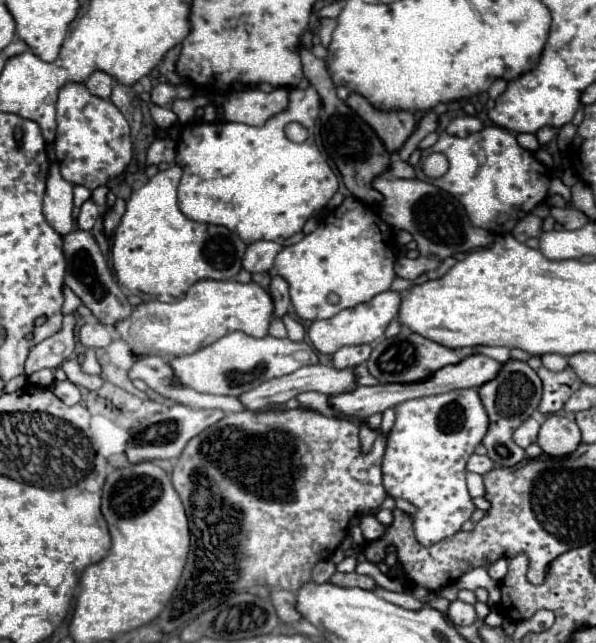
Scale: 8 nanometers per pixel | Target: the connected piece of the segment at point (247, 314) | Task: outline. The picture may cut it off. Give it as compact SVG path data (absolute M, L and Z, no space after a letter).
M199 280L177 302L165 304L151 300L135 306L129 318L115 324L115 330L137 356L183 356L193 354L235 330L241 330L253 338L263 338L271 316L273 300L259 284L241 284L237 280Z

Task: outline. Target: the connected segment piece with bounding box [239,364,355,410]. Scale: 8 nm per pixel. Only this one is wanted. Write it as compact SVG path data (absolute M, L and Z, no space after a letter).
M311 364L311 366L303 366L299 368L297 372L289 374L289 376L281 376L281 378L273 378L269 382L263 382L259 384L257 388L241 394L241 402L249 408L249 410L257 410L257 408L263 408L267 404L283 404L291 398L295 398L297 394L301 392L309 392L309 390L315 390L315 392L321 392L321 394L339 394L341 390L353 390L355 388L355 374L353 370L335 370L331 366L321 366L321 364Z

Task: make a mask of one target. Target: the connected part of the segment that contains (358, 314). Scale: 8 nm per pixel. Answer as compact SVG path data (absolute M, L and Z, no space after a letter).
M387 290L387 292L381 292L377 296L373 296L369 302L363 302L363 304L357 304L355 308L347 308L347 310L341 310L339 314L335 314L333 318L329 320L315 320L309 330L307 330L307 336L313 344L313 348L321 354L335 354L339 348L343 346L359 346L359 344L375 344L377 340L383 338L383 332L385 328L389 326L389 322L397 316L397 310L399 310L399 304L401 304L401 294L399 292L393 292L393 290Z

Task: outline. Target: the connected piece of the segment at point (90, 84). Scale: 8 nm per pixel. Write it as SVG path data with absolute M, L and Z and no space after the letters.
M93 72L85 86L91 90L91 94L99 96L99 98L109 98L111 96L111 90L113 90L113 78L105 72Z

